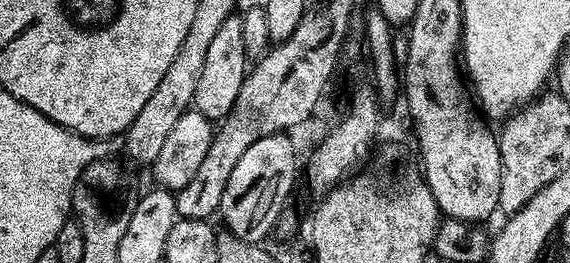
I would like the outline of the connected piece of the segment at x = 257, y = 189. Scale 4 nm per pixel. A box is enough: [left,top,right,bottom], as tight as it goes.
[219,131,299,244]

